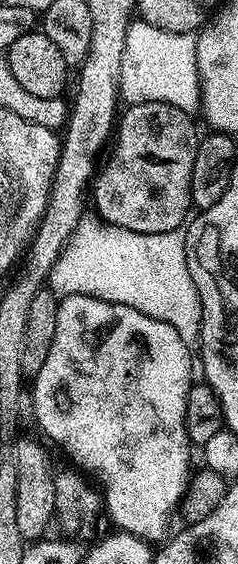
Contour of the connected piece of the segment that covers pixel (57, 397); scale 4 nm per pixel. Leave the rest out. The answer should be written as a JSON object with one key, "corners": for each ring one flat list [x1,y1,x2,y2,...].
{"corners":[[64,295,60,298,57,309,57,333,53,333,53,345,49,345,49,357,45,357,45,365,41,365,41,369,33,377,33,383,35,383,33,402,37,427,40,427,76,463,72,463,76,468,82,469,94,480,101,492,101,503,105,508,105,515,116,523,114,526,118,530,137,536,138,539,156,541,155,539,160,538,159,540,162,540,168,534,167,526,171,523,171,514,174,511,176,514,183,496,187,493,189,482,187,466,191,463,191,455,187,452,189,440,185,425,185,401,189,397,189,389,193,386,191,355,187,351,190,351,189,345,181,341,181,333,177,333,177,329,173,329,173,325,165,321,157,321,129,305,94,299,92,295]]}

